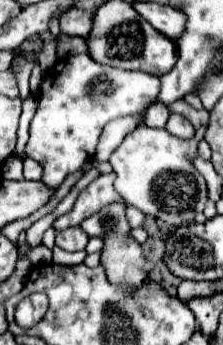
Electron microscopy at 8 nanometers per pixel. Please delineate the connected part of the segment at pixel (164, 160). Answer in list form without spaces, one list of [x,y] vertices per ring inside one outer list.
[[[139,124],[125,136],[109,158],[117,174],[115,190],[127,204],[139,208],[143,214],[151,214],[173,226],[191,224],[195,222],[195,212],[203,212],[207,200],[205,180],[191,166],[193,156],[197,156],[197,138],[181,140],[171,136],[167,130]]]

